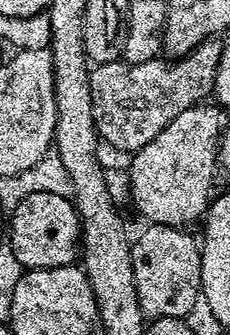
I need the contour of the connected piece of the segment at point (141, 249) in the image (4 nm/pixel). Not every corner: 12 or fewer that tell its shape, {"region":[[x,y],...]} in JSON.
{"region":[[149,224],[131,242],[146,319],[183,318],[201,292],[188,229]]}

